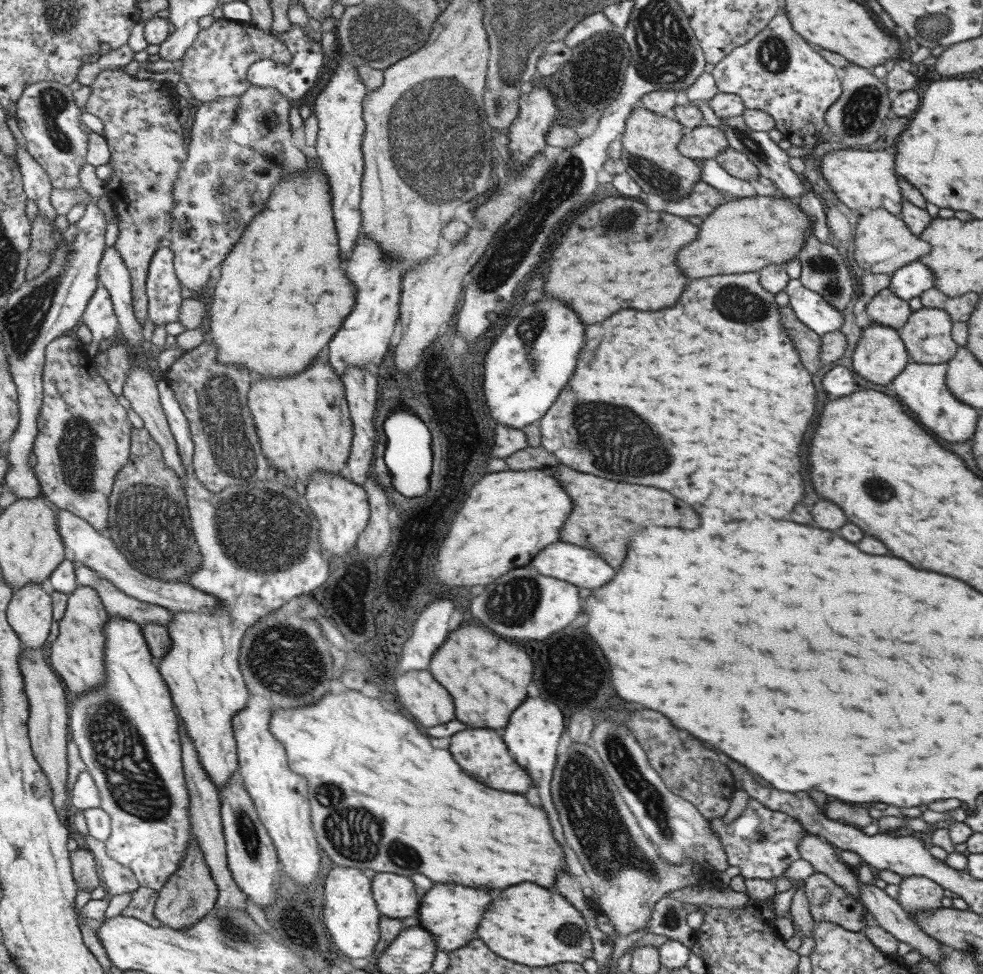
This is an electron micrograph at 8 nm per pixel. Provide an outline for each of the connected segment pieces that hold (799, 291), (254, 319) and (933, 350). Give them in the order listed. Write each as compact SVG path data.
M789 279L783 288L788 296L788 305L795 318L820 337L826 332L841 327L843 317L813 290L807 290L799 279Z
M307 168L294 172L291 176L284 178L281 183L273 187L271 196L266 200L263 210L249 221L245 232L241 233L240 239L231 247L227 256L221 263L219 268L219 280L213 286L213 296L209 302L209 308L206 313L209 314L209 336L211 342L216 348L216 360L221 364L239 364L239 366L247 368L251 375L262 376L263 378L285 378L286 376L295 376L303 372L314 360L317 354L327 346L328 340L337 332L341 326L343 319L349 314L352 309L355 297L354 286L350 280L343 274L341 270L341 260L339 260L340 252L336 230L334 227L332 210L331 210L331 194L329 193L329 183L326 181L326 176L320 172L320 168Z
M921 307L911 312L905 324L896 329L906 351L909 352L909 361L921 364L946 363L958 349L957 344L951 340L952 323L945 311L936 308Z

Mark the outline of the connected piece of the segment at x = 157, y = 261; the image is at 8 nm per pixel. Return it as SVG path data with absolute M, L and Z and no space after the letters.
M158 247L147 272L148 318L157 326L175 322L181 304L179 281L173 269L169 247Z

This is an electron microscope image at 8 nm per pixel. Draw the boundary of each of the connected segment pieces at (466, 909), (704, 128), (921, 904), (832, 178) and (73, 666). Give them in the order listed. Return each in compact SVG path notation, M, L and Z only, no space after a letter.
M433 883L432 888L421 898L418 906L418 924L421 925L434 940L438 950L445 953L467 944L476 934L475 928L481 920L489 904L487 888L469 888L461 884Z
M705 123L695 129L685 130L681 141L677 143L677 152L691 160L713 159L727 148L725 134L720 129L712 128Z
M903 876L897 887L899 891L895 900L909 918L914 918L917 911L932 911L941 907L939 900L943 889L925 876Z
M827 150L821 157L820 172L829 190L847 208L853 211L866 211L871 209L885 209L892 215L899 216L901 203L904 200L897 186L897 176L893 170L893 156L885 150L868 151L858 150Z
M79 585L70 595L65 618L60 621L60 634L49 648L51 665L62 678L69 694L84 695L95 691L105 682L105 664L103 664L103 625L109 615L100 602L96 589Z

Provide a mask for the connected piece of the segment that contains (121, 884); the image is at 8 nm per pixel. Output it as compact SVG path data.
M93 837L89 838L89 848L93 848L91 852L95 854L101 866L101 878L103 878L104 890L108 897L133 893L139 887L134 874L129 868L109 857L103 850L103 843L97 842Z

